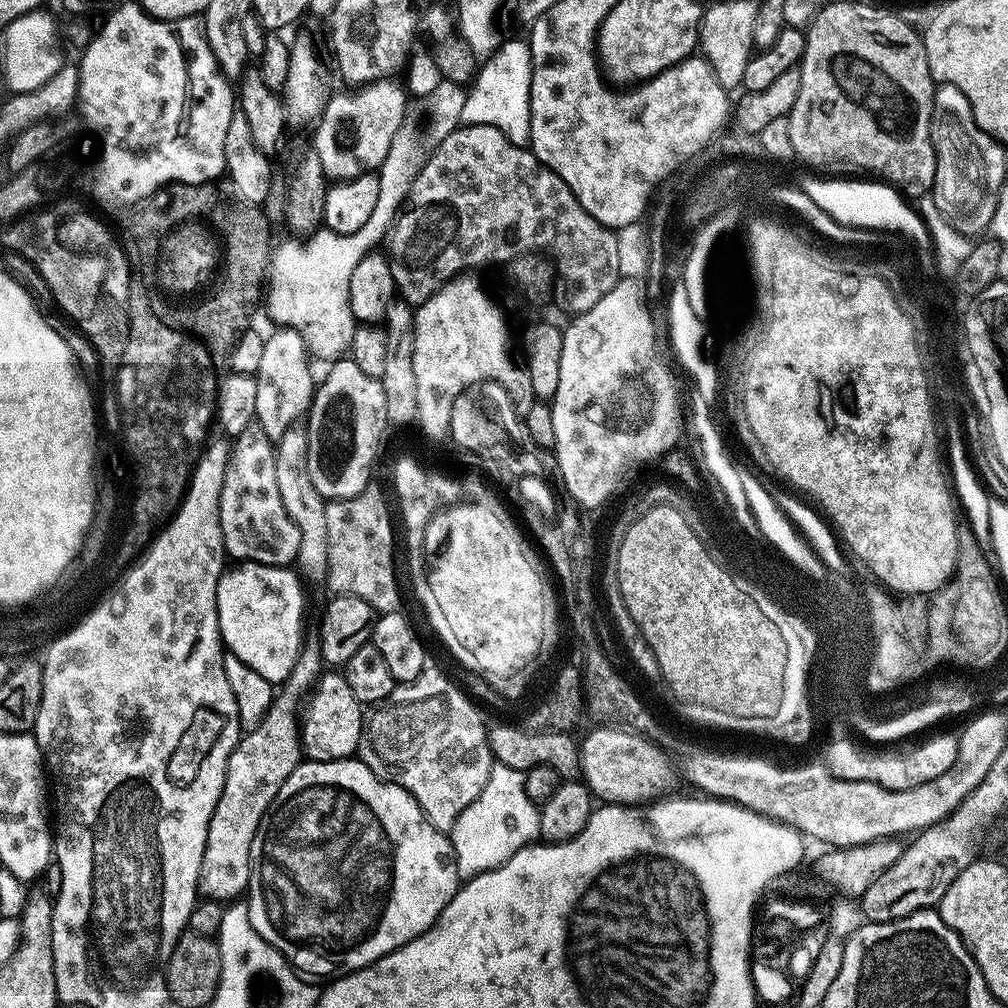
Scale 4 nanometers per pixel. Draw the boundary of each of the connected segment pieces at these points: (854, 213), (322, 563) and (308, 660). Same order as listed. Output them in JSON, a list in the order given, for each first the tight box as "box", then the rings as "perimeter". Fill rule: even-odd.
[{"box":[806,178,925,228],"perimeter":[[[828,178],[832,180],[818,180],[806,186],[806,191],[815,203],[820,204],[825,213],[831,215],[835,221],[846,226],[877,226],[925,228],[924,220],[908,203],[903,195],[883,181],[861,180],[858,178]]]},{"box":[275,423,328,577],"perimeter":[[[303,423],[292,425],[282,438],[275,441],[276,465],[278,466],[278,494],[282,494],[282,506],[298,526],[302,534],[300,549],[296,555],[298,565],[310,576],[323,577],[328,571],[328,539],[326,538],[326,501],[314,490],[310,482],[308,465],[308,429]]]},{"box":[196,651,322,902],"perimeter":[[[301,651],[300,661],[287,673],[288,681],[281,692],[279,689],[275,693],[266,718],[262,718],[254,730],[244,732],[236,749],[230,754],[222,794],[210,818],[206,850],[202,854],[202,866],[196,883],[196,891],[203,899],[205,896],[208,900],[232,902],[247,893],[250,882],[250,846],[254,846],[254,834],[260,819],[268,813],[278,790],[282,790],[282,782],[286,782],[286,778],[290,778],[290,774],[301,767],[298,709],[302,697],[315,685],[322,672],[319,651],[308,651]]]}]

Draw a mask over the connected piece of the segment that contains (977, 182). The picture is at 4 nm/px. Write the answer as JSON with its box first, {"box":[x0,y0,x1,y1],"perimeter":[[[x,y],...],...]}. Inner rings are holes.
{"box":[930,84,1006,238],"perimeter":[[[949,84],[939,85],[934,94],[930,134],[936,155],[936,173],[930,193],[934,206],[938,206],[942,218],[946,218],[954,230],[969,238],[979,237],[976,236],[979,232],[993,227],[1000,191],[1006,183],[1005,149],[999,140],[986,134],[978,122],[974,122],[974,110],[970,110],[966,94],[962,94],[958,86]]]}

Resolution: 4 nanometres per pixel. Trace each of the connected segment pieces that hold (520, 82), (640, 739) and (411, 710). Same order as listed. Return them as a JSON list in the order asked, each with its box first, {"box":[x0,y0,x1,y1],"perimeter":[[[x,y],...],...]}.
[{"box":[460,39,532,145],"perimeter":[[[505,39],[500,47],[479,65],[476,86],[467,91],[460,115],[461,125],[485,124],[506,134],[510,142],[527,145],[530,134],[530,82],[532,50],[527,39]]]},{"box":[578,727,674,806],"perimeter":[[[625,727],[594,728],[596,729],[584,741],[579,741],[578,747],[580,776],[597,801],[604,804],[640,806],[645,802],[661,799],[669,791],[667,788],[672,784],[674,768],[660,745],[646,735],[629,731]]]},{"box":[358,667,494,833],"perimeter":[[[425,667],[424,672],[409,684],[397,683],[393,692],[367,713],[358,758],[381,782],[402,786],[418,802],[436,831],[447,833],[462,810],[482,794],[482,786],[486,786],[486,778],[490,778],[494,761],[488,745],[488,728],[479,710],[460,693],[458,685],[448,681],[446,673],[432,667]]]}]

